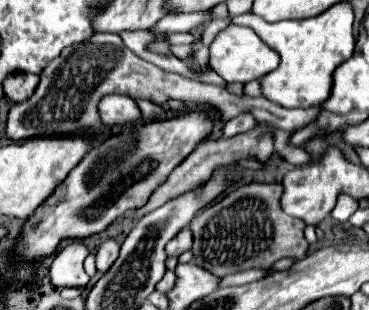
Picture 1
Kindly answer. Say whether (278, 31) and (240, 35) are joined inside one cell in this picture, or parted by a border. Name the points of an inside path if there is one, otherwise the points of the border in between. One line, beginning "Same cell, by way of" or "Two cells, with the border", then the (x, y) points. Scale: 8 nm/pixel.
Two cells, with the border (231, 25), (243, 25), (252, 28), (261, 37), (261, 40), (265, 41), (265, 44), (268, 44), (271, 48), (274, 48), (274, 51), (277, 51)

